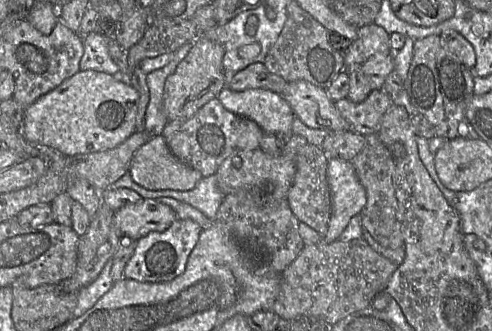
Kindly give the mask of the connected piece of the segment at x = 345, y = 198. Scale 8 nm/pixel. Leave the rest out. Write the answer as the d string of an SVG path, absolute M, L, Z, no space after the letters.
M329 158L327 181L331 192L331 214L328 230L322 241L336 241L350 219L360 214L366 205L366 191L350 161Z

